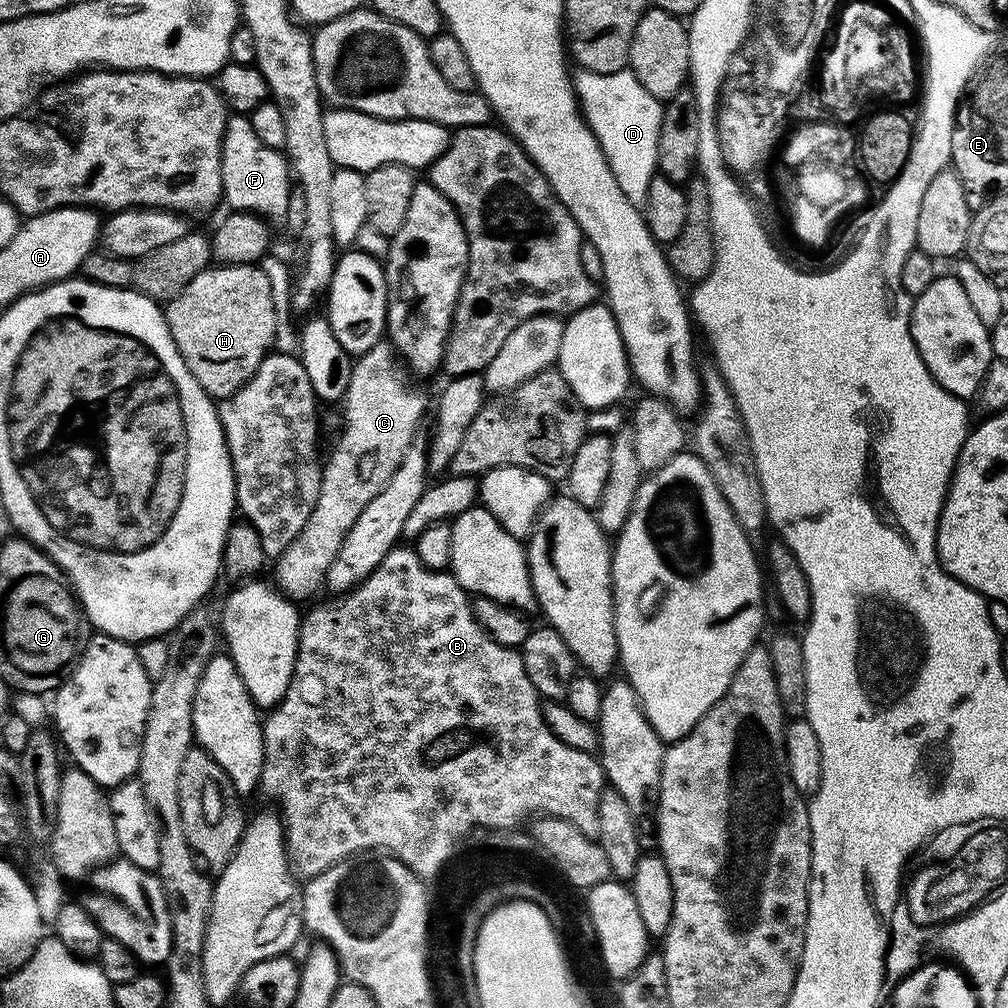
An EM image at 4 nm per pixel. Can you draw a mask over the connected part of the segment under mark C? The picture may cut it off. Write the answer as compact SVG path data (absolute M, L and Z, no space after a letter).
M388 342L376 344L362 355L355 357L350 374L350 386L346 386L346 394L342 401L344 429L341 430L332 453L329 456L327 453L323 461L318 502L314 502L314 510L310 510L310 518L306 526L302 526L298 538L294 538L294 542L290 542L290 546L286 546L284 553L274 560L275 587L293 602L308 600L320 587L322 589L325 587L330 562L338 558L338 550L342 550L342 542L346 534L350 534L350 526L358 522L358 514L362 514L362 510L370 506L371 500L378 498L378 494L388 485L390 478L394 478L394 470L398 470L406 450L412 441L417 439L416 427L424 416L424 396L408 385L408 380L404 377L400 366L402 367L402 364L398 359L398 352Z

